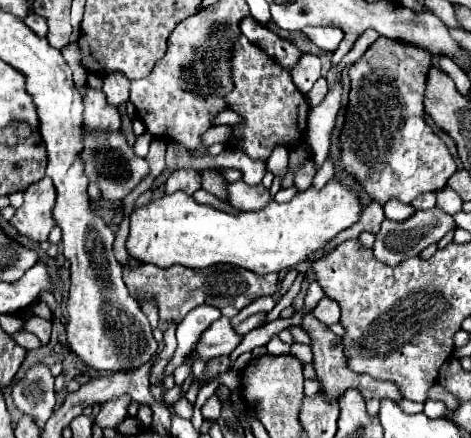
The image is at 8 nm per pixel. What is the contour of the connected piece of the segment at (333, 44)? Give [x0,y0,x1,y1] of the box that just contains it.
[302,27,344,53]

